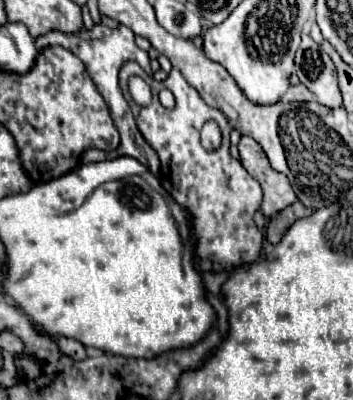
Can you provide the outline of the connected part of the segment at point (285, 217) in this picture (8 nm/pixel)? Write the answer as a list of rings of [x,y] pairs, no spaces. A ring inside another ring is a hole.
[[[296,202],[296,204],[292,204],[292,206],[284,208],[282,212],[270,216],[270,222],[268,222],[268,228],[266,228],[266,238],[268,238],[268,242],[272,242],[272,244],[280,242],[280,238],[284,236],[284,232],[286,232],[296,220],[306,218],[308,214],[312,214],[312,210],[308,210],[306,206],[302,206],[300,202]]]

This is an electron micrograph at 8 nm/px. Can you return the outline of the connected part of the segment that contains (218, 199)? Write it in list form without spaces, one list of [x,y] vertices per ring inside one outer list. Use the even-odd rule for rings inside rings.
[[[126,62],[120,70],[120,84],[128,84],[128,78],[132,74],[142,76],[152,88],[150,106],[138,106],[132,98],[128,98],[128,104],[136,118],[138,130],[160,156],[160,182],[164,190],[190,214],[190,228],[196,248],[196,270],[232,272],[238,266],[256,262],[260,258],[260,248],[264,240],[262,232],[254,222],[254,212],[260,208],[262,202],[262,190],[260,184],[244,170],[244,166],[228,152],[230,124],[226,116],[220,110],[210,108],[186,82],[178,68],[172,68],[164,82],[156,82],[136,62]],[[162,88],[168,88],[174,94],[174,108],[164,108],[160,104],[158,92]],[[208,120],[214,120],[222,132],[222,144],[216,150],[206,150],[200,144],[200,130]]]

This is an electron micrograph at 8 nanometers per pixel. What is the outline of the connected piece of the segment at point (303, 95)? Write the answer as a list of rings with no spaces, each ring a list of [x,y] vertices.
[[[304,84],[290,86],[286,94],[282,94],[280,98],[280,102],[308,102],[308,100],[312,100],[312,92]]]

